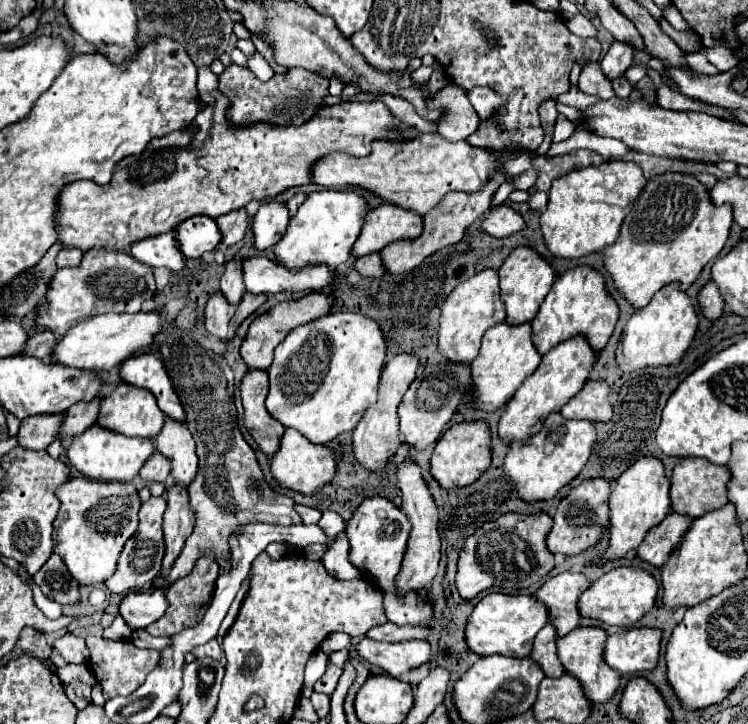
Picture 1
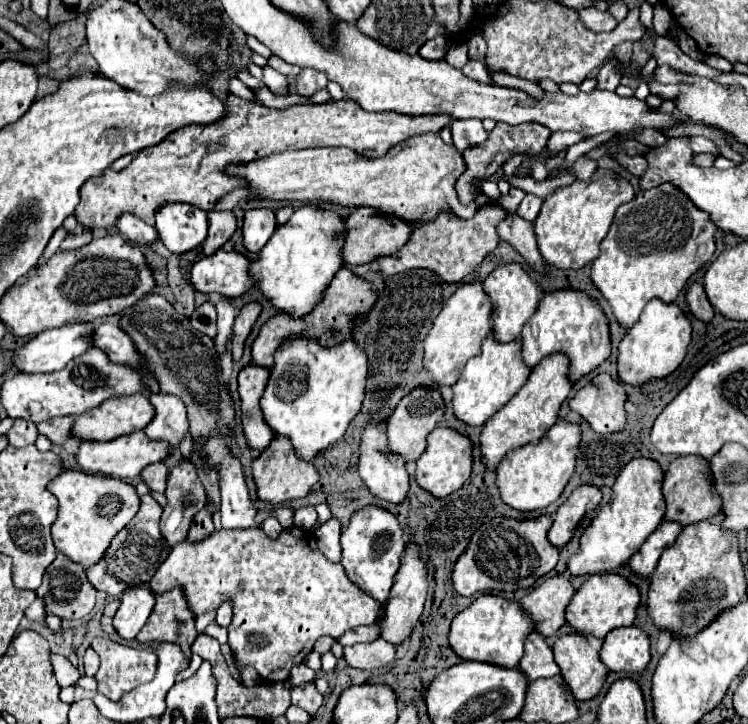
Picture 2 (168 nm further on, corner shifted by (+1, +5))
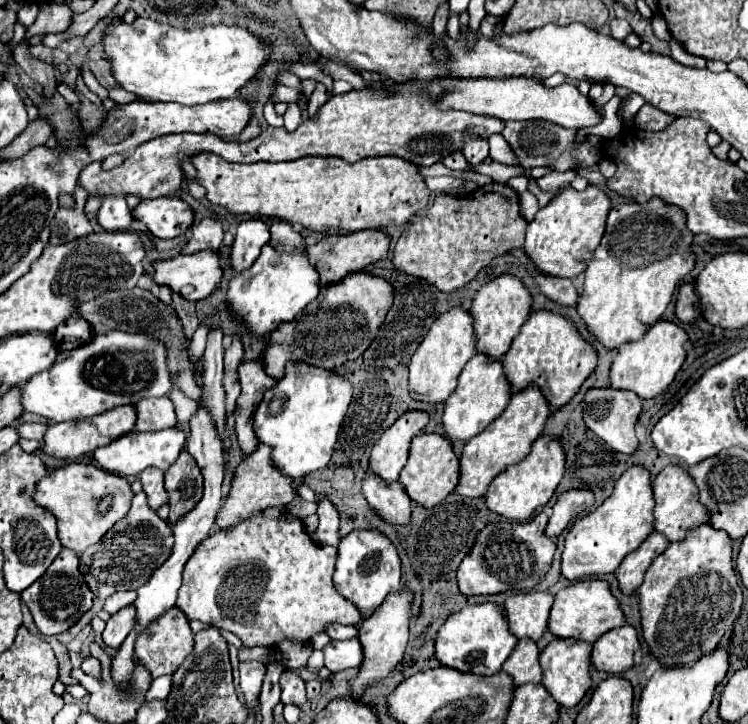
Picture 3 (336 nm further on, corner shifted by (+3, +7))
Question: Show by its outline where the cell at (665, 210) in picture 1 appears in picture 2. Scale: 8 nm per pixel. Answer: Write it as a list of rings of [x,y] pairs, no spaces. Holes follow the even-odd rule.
[[[661,184],[647,192],[639,190],[635,200],[617,208],[615,220],[605,240],[601,242],[601,254],[597,260],[591,262],[591,282],[599,288],[603,298],[609,302],[615,320],[623,328],[631,328],[639,320],[647,302],[651,302],[653,298],[659,298],[665,304],[673,302],[679,290],[685,286],[685,282],[705,262],[709,262],[709,258],[715,252],[715,240],[713,240],[715,232],[717,226],[713,226],[709,216],[705,212],[699,212],[695,204],[673,184]]]

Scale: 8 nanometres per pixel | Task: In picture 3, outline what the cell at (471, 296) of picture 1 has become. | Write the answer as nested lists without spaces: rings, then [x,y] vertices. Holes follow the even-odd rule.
[[[455,306],[441,314],[429,328],[427,336],[415,350],[411,362],[409,362],[409,392],[415,400],[423,402],[445,402],[449,394],[457,386],[457,378],[465,366],[467,360],[471,360],[477,354],[477,338],[475,338],[475,320],[471,318],[469,310],[463,310],[461,306]]]

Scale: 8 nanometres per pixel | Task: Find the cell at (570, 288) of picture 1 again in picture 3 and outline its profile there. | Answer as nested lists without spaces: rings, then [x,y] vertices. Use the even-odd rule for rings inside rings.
[[[551,310],[531,312],[515,336],[509,352],[503,356],[505,374],[513,386],[511,392],[519,392],[529,384],[537,384],[553,412],[575,396],[595,366],[597,350],[587,340],[583,340],[577,324],[573,324],[573,320],[567,316],[557,316]]]

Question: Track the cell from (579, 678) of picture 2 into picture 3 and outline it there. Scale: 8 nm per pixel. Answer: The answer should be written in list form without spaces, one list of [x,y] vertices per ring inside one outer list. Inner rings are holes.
[[[555,638],[547,644],[547,648],[541,652],[539,662],[543,668],[543,686],[551,692],[551,696],[561,706],[575,706],[583,700],[587,690],[591,688],[591,650],[593,644],[587,644],[583,640],[571,640],[571,638]]]

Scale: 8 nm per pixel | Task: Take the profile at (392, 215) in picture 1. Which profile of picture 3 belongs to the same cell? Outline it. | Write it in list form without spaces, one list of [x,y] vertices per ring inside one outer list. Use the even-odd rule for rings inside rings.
[[[359,230],[349,234],[327,234],[323,240],[307,248],[309,262],[319,268],[321,286],[327,286],[329,282],[341,280],[349,272],[359,272],[365,266],[383,260],[389,254],[389,242],[391,238],[383,230]]]

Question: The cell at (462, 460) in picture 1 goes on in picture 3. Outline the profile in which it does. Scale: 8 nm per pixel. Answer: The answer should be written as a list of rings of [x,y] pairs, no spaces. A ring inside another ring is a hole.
[[[427,432],[415,436],[411,442],[409,462],[401,470],[399,482],[405,486],[409,498],[421,504],[423,508],[431,508],[443,502],[445,496],[451,494],[459,482],[459,458],[453,452],[451,442],[439,434],[427,434]]]

